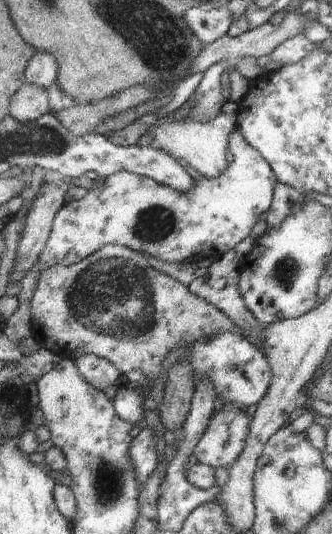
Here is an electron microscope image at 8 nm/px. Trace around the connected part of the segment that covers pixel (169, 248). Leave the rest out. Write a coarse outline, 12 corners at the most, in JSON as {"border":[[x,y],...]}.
{"border":[[240,129],[187,193],[122,171],[55,216],[41,270],[106,245],[218,260],[271,210]]}

